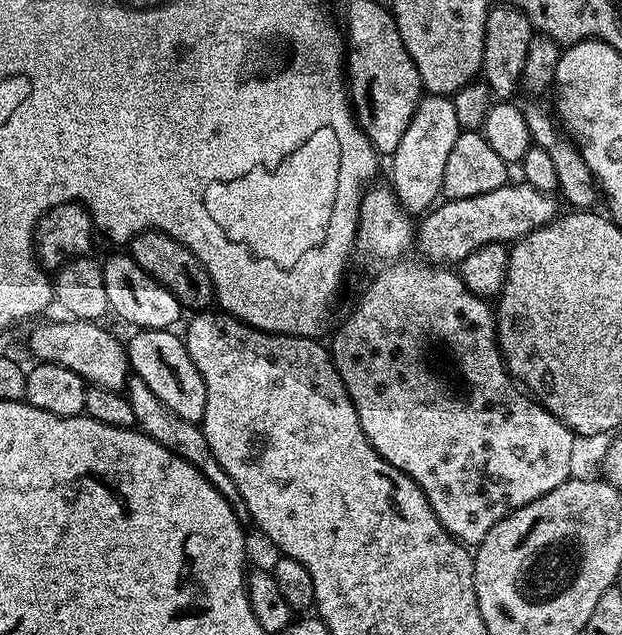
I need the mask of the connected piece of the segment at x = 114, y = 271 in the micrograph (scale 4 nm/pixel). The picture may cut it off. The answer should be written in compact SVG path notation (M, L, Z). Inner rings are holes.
M131 254L112 255L102 263L104 280L106 281L106 301L108 310L117 315L124 323L133 323L133 328L146 331L166 331L175 328L180 319L182 308L170 289L162 289L150 273L146 273L135 261Z

